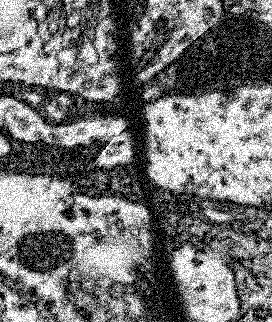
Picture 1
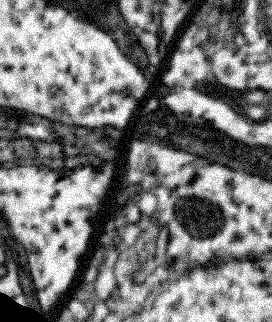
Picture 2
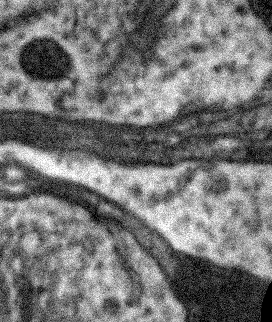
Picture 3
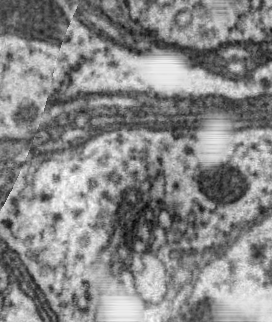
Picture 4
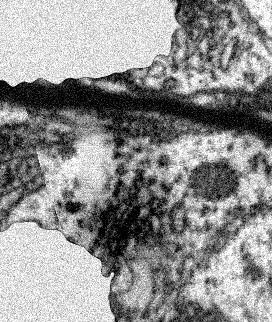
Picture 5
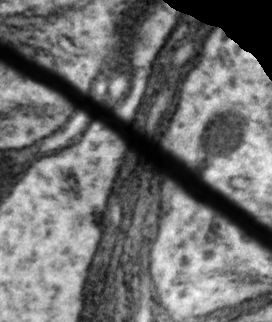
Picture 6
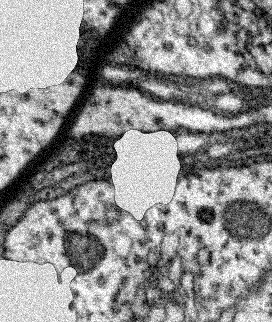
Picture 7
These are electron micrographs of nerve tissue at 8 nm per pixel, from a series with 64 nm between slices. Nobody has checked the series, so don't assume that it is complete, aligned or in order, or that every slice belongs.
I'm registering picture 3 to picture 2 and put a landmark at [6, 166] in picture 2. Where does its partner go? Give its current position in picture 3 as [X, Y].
[252, 103]

